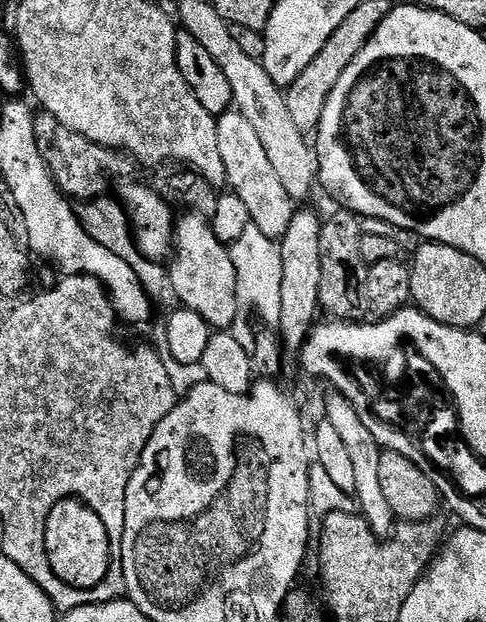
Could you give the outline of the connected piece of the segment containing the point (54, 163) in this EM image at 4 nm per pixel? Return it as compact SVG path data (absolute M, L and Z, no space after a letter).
M38 111L33 121L35 142L39 142L39 154L43 154L43 162L47 162L58 190L74 201L84 202L106 195L105 187L109 184L109 176L121 176L128 170L130 161L126 153L116 148L104 148L67 130L67 126L63 126L63 122L59 122L59 118L55 118L51 113Z

